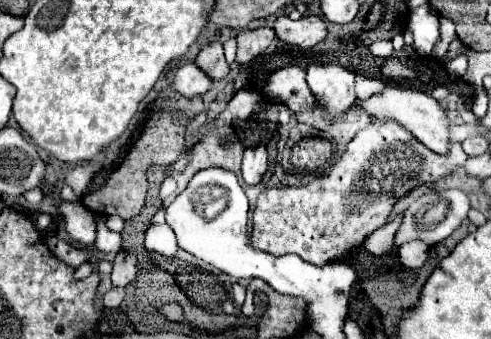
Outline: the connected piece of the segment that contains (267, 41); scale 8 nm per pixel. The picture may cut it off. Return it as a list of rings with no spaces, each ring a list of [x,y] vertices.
[[[264,26],[264,28],[256,28],[256,30],[242,30],[236,40],[238,40],[238,56],[236,62],[238,64],[248,64],[252,58],[256,58],[258,54],[262,54],[274,40],[274,30]]]

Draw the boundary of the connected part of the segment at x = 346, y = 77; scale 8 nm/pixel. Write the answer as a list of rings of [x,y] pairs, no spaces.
[[[312,64],[308,66],[306,80],[314,96],[318,96],[322,106],[328,108],[330,120],[344,114],[356,100],[354,72],[340,64]]]

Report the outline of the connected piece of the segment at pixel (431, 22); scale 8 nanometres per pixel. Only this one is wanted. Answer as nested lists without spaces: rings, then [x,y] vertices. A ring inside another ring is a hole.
[[[430,4],[410,10],[408,30],[414,34],[414,50],[422,56],[428,56],[440,40],[438,12]]]

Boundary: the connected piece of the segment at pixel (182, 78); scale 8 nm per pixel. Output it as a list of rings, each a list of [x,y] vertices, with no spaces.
[[[186,62],[184,66],[180,66],[176,70],[172,88],[180,96],[192,98],[192,96],[200,96],[200,94],[208,92],[210,90],[210,84],[212,84],[212,80],[200,68],[196,68],[194,62]]]

